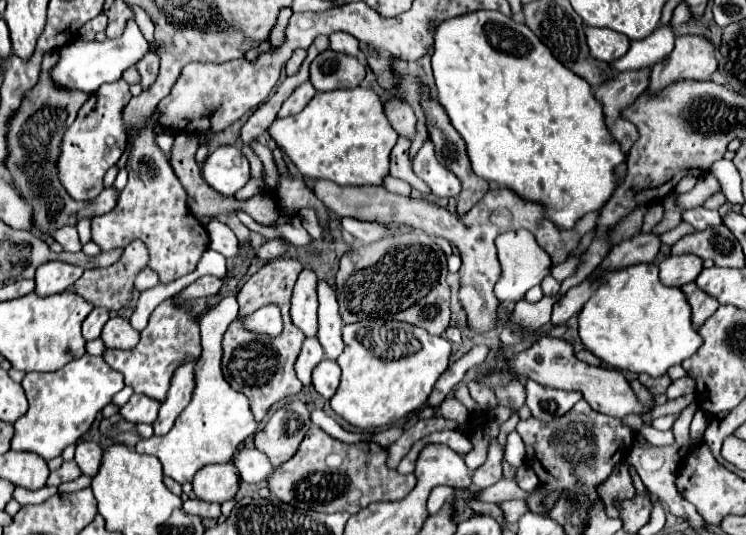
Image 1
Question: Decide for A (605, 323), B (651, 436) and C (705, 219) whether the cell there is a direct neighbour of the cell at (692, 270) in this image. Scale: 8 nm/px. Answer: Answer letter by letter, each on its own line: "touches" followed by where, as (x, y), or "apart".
A: touches (664, 283)
B: apart
C: apart

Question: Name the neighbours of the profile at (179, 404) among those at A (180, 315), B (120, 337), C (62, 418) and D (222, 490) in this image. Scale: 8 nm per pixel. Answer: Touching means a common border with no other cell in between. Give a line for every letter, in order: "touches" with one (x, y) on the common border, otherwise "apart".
A: touches (173, 375)
B: apart
C: apart
D: apart

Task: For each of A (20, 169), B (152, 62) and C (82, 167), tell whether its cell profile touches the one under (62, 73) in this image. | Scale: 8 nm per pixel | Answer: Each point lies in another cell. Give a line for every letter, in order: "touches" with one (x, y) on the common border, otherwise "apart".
A: touches (66, 87)
B: touches (143, 57)
C: touches (105, 83)

